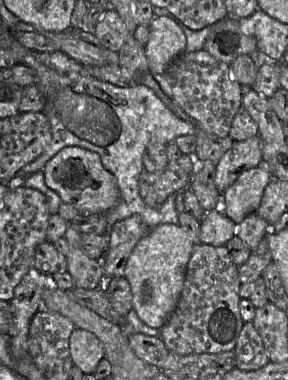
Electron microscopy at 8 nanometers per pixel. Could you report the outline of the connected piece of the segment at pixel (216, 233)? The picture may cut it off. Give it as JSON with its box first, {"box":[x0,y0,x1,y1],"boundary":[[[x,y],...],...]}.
{"box":[199,209,236,247],"boundary":[[[216,209],[206,212],[200,222],[199,242],[215,247],[224,246],[236,234],[236,226]]]}

